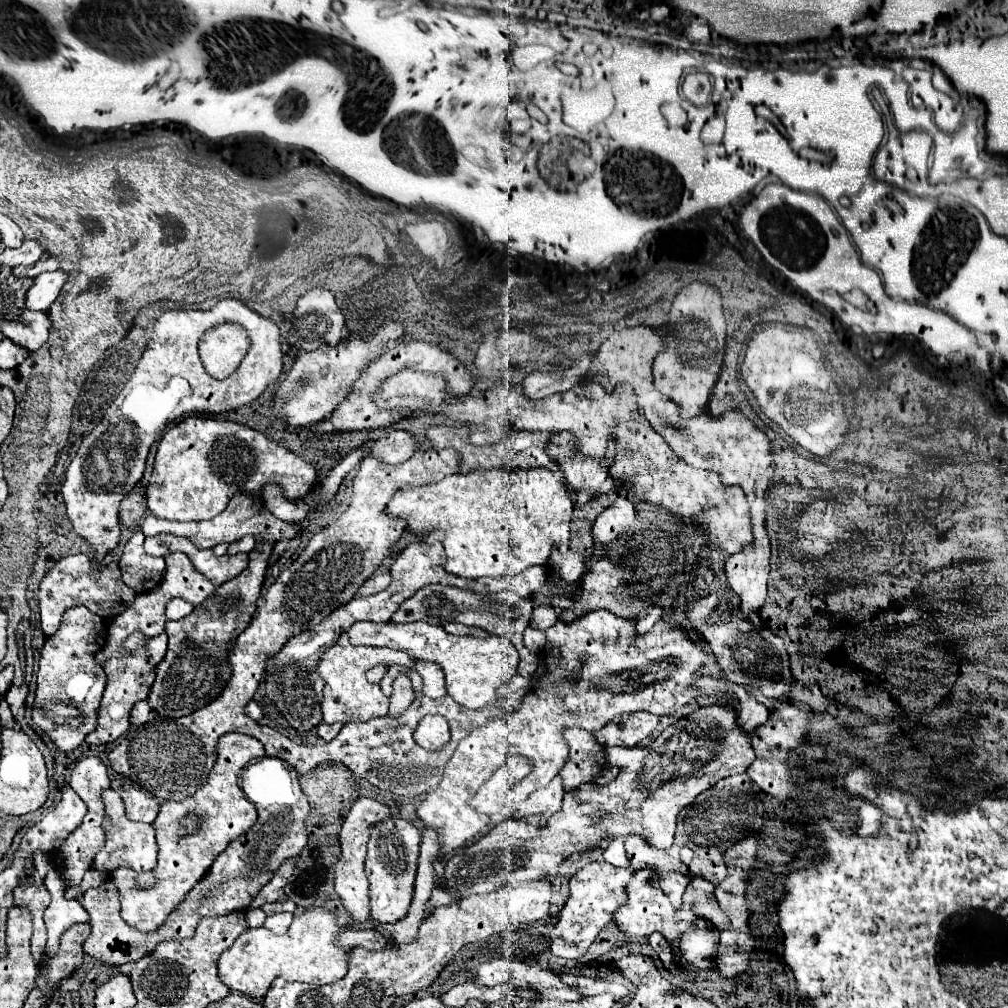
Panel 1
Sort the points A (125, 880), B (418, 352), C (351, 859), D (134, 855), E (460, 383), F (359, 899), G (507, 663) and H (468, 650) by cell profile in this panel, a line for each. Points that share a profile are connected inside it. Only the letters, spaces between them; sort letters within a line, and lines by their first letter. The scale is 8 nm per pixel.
A
B E
C F
D
G H

